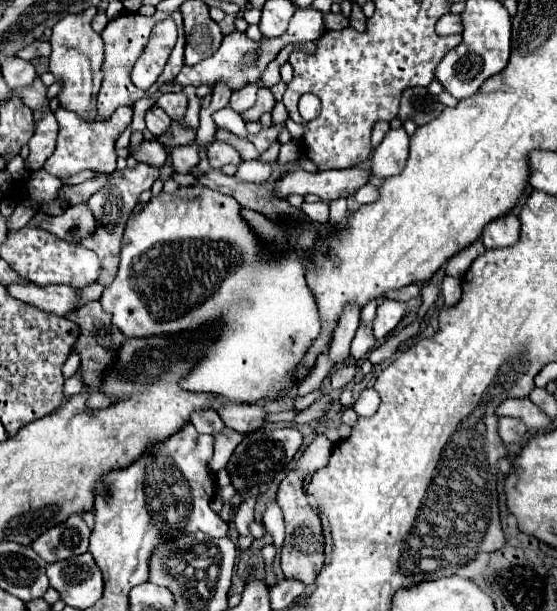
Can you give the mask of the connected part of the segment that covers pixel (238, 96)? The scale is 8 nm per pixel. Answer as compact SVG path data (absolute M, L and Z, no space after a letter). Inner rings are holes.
M247 85L243 89L233 91L233 95L231 95L231 109L235 109L237 113L249 109L255 103L255 93L257 93L255 85Z

